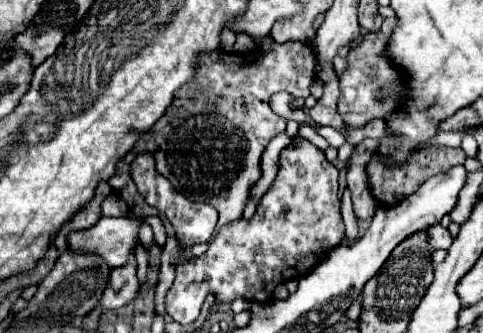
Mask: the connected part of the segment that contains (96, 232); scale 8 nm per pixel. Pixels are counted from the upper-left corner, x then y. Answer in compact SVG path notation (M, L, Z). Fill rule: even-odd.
M101 217L91 229L69 233L71 249L91 249L99 253L111 267L123 267L129 255L135 253L139 241L139 227L143 219L129 217Z

